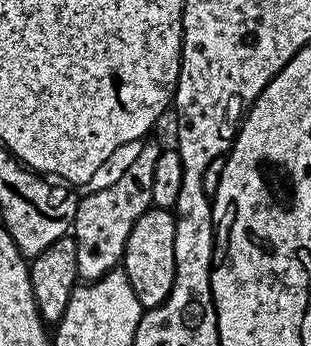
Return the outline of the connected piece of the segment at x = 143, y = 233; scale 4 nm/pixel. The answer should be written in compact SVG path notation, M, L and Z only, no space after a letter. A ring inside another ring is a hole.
M149 207L147 211L134 223L130 230L130 239L126 239L126 251L122 268L130 279L130 287L138 299L138 303L146 309L158 307L170 295L170 287L174 287L174 223L175 212L171 209L157 209Z

